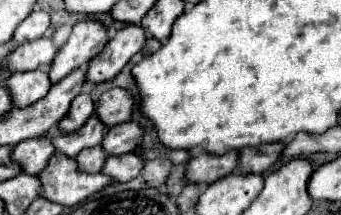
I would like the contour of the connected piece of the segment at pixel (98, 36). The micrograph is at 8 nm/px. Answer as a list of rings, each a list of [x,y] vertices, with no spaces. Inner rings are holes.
[[[96,21],[76,23],[72,27],[68,41],[56,53],[50,65],[48,77],[52,77],[52,83],[58,83],[62,77],[72,73],[74,69],[88,65],[90,59],[96,57],[106,43],[108,43],[108,35],[104,25]]]

